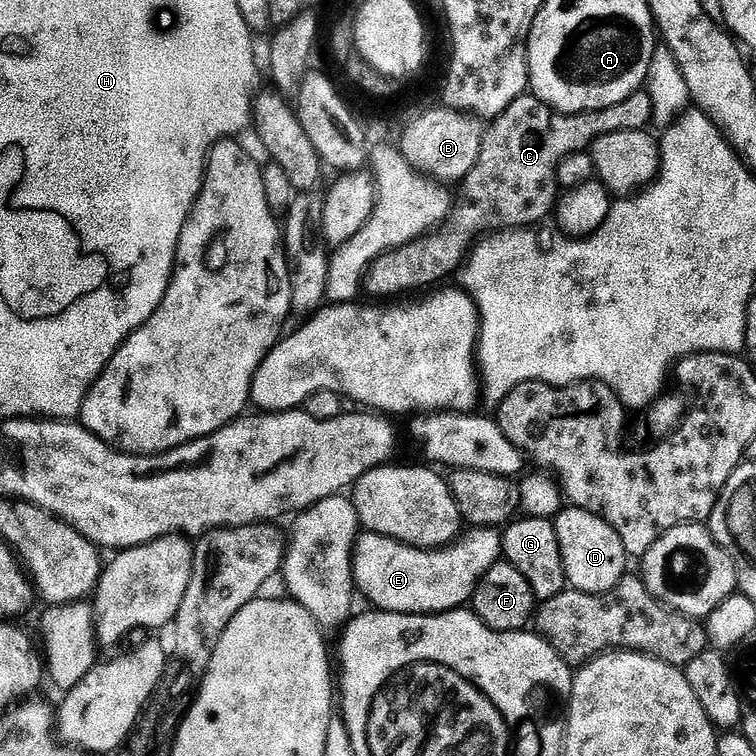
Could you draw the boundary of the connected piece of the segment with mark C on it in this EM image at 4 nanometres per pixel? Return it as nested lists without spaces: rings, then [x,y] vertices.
[[[644,90],[630,94],[630,98],[612,108],[582,112],[578,116],[555,112],[537,96],[519,96],[506,106],[502,115],[487,125],[478,162],[474,162],[474,170],[459,181],[460,197],[457,200],[455,197],[446,224],[456,244],[452,244],[450,237],[443,236],[443,231],[433,230],[411,244],[386,253],[369,268],[366,292],[372,296],[400,296],[404,288],[424,288],[427,284],[436,284],[456,267],[456,271],[461,267],[468,252],[468,239],[475,232],[495,234],[547,221],[544,219],[553,215],[558,203],[556,167],[561,160],[565,160],[571,152],[587,149],[599,136],[610,132],[638,132],[652,123],[652,100]]]

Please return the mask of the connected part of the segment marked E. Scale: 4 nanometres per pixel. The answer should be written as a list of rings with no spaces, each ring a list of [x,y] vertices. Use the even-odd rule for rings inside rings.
[[[472,528],[465,531],[447,548],[429,550],[412,548],[389,536],[380,536],[367,530],[357,535],[352,547],[352,578],[361,597],[369,600],[373,609],[381,612],[397,612],[407,616],[434,616],[450,612],[467,605],[471,601],[474,586],[494,567],[502,556],[502,536],[495,528]]]

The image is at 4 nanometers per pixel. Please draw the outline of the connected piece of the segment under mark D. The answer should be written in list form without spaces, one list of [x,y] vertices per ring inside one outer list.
[[[568,506],[555,516],[554,523],[558,546],[562,550],[564,579],[575,591],[598,596],[620,584],[629,571],[630,557],[622,546],[622,538],[618,538],[616,531],[602,517]]]

